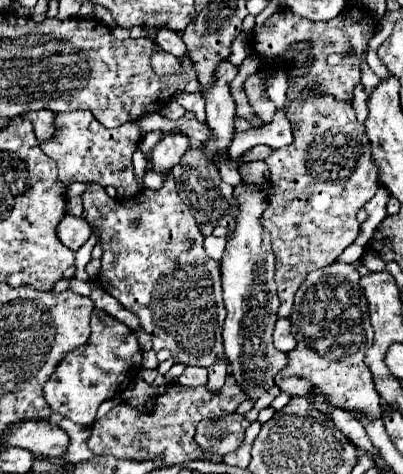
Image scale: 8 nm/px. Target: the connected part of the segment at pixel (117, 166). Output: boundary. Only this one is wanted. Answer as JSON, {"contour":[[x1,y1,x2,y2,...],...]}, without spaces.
{"contour":[[76,110,68,114,56,116,56,138,50,142,42,142,40,148,44,154,48,154,60,170,60,182,64,186,72,182,94,182,102,188,114,186,118,190,120,198,132,198,138,194,138,182,134,176,132,166,132,154,140,144,140,132,136,122,128,122,120,128,108,130,88,110]]}

